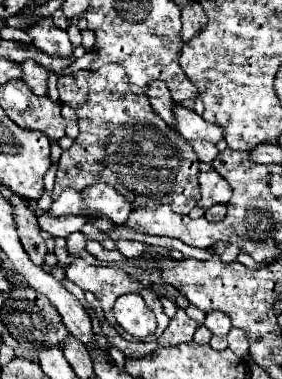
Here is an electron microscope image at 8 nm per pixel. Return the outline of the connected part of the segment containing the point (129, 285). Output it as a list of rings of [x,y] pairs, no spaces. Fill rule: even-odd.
[[[77,258],[71,266],[67,266],[65,268],[65,274],[67,274],[67,280],[71,280],[71,282],[75,282],[81,290],[89,290],[89,292],[93,292],[95,296],[97,296],[97,300],[101,302],[101,308],[103,308],[103,312],[105,312],[105,318],[111,322],[111,326],[119,326],[117,322],[115,322],[115,318],[113,318],[113,312],[111,312],[111,308],[113,308],[113,304],[121,294],[131,294],[131,292],[135,292],[135,294],[141,294],[143,296],[143,300],[145,300],[145,304],[155,312],[155,316],[157,316],[157,330],[155,330],[155,334],[151,334],[151,336],[147,336],[145,338],[145,342],[155,342],[161,334],[163,334],[163,330],[167,328],[167,324],[169,324],[169,318],[167,318],[167,314],[163,312],[163,304],[161,304],[161,300],[157,298],[157,294],[149,288],[149,286],[143,286],[137,278],[133,278],[129,272],[125,272],[125,270],[121,270],[121,268],[113,268],[113,266],[91,266],[91,264],[87,264],[85,260],[81,260],[81,258]]]

